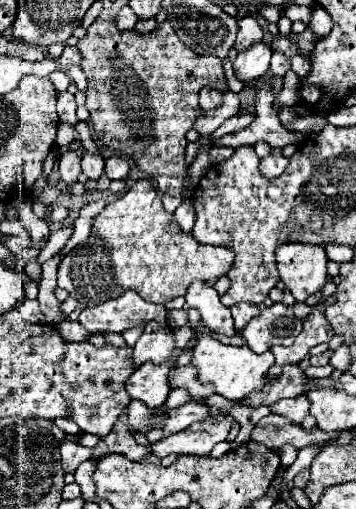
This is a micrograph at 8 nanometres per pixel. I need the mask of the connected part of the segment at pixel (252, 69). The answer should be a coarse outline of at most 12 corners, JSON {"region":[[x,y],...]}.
{"region":[[264,42],[234,60],[240,82],[260,80],[270,68],[272,50]]}

